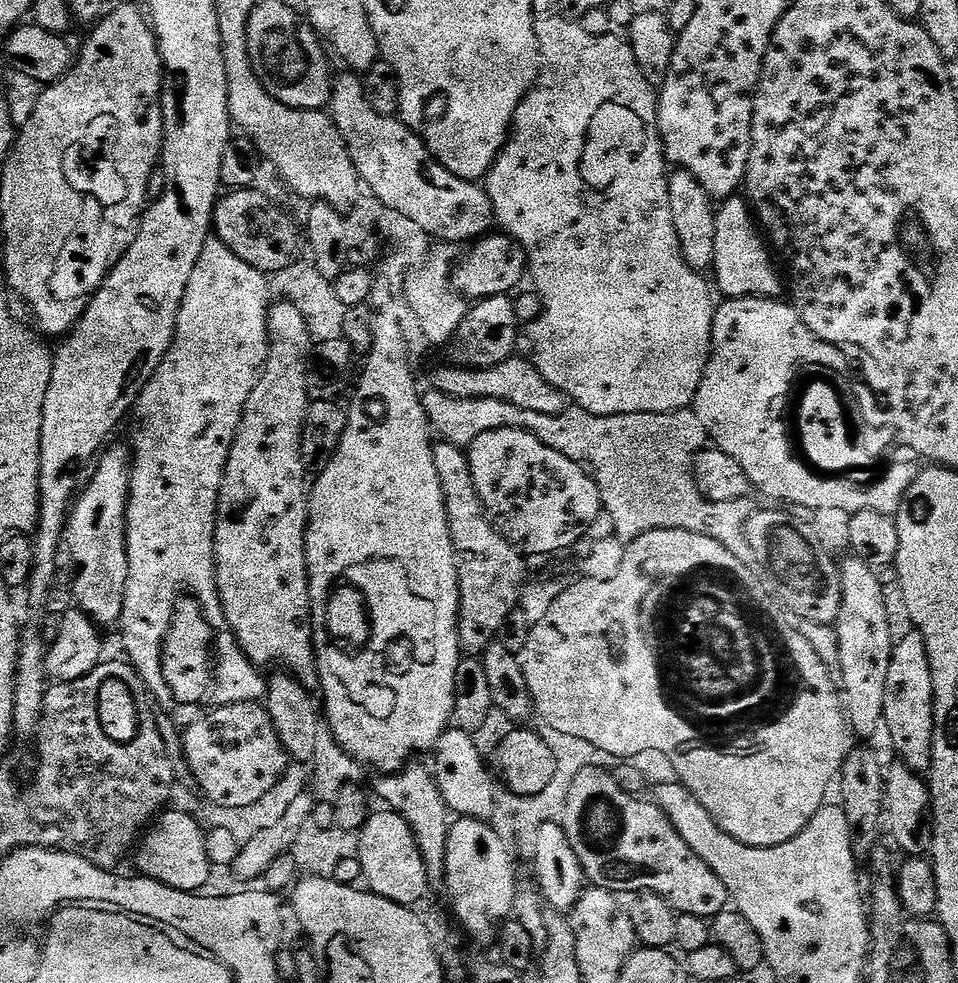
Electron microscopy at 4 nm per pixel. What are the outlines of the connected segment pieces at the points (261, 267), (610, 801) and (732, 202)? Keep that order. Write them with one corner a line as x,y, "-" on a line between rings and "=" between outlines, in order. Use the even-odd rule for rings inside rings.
247,187
247,188
242,188
239,190
232,190
229,191
227,194
221,195
219,199
217,199
216,202
216,210
214,213
214,236
215,239
220,240
225,244
228,249
230,249
234,255
236,255
238,258
242,258
242,262
246,262
250,266
254,266
257,268
262,273
265,274
271,274
274,272
277,272
278,270
282,270
286,265
293,263
294,257
292,256
296,252
296,236
298,240
298,232
296,229
296,232
294,229
292,229
292,220
288,216
283,216
282,213
279,212
278,209
276,208
267,208
266,205
263,204
264,196
260,192
255,192
256,188
255,187
=
589,767
578,774
558,823
574,854
578,854
585,877
596,879
595,887
617,894
653,892
677,913
703,918
717,916
729,907
730,897
718,874
686,846
665,812
654,802
647,804
639,795
623,793
607,768
-
588,832
608,837
604,844
595,844
588,840
=
737,194
723,201
716,208
714,222
714,258
710,272
711,275
716,275
715,291
719,295
721,292
721,297
734,300
747,296
779,297
780,276
772,269
772,260
774,261
773,253
765,237
758,231
753,209
747,199

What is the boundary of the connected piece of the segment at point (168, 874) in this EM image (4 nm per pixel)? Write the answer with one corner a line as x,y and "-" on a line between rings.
161,811
157,815
154,823
143,833
139,841
139,871
151,880
162,882
174,890
195,892
198,886
205,885
213,867
212,860
208,856
206,832
205,829
200,829
194,817
187,816
184,812
168,811

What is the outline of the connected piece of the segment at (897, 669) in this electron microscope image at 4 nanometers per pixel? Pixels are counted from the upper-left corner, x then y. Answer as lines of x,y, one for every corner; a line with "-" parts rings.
908,630
892,646
890,670
886,674
883,727
896,747
903,764
911,772
923,773
932,767
932,735
934,734
934,682
921,632

